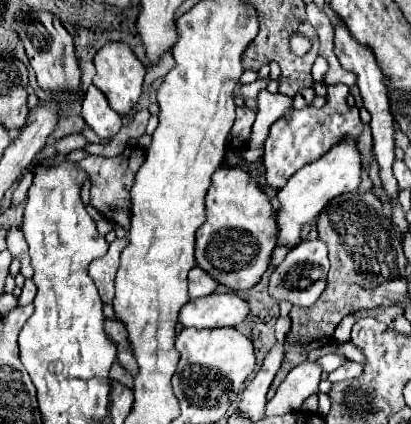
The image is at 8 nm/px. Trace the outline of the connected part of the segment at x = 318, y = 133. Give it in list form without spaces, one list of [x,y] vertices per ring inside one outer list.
[[[331,85],[327,93],[327,105],[321,109],[315,107],[303,107],[301,111],[293,111],[289,119],[279,119],[271,125],[269,137],[265,141],[265,153],[263,161],[267,167],[267,181],[271,187],[281,189],[285,181],[299,171],[303,165],[317,161],[325,151],[329,151],[335,143],[339,143],[345,135],[353,137],[359,145],[361,159],[367,161],[373,155],[373,137],[369,125],[365,125],[359,119],[359,109],[347,105],[349,87],[345,85]]]

